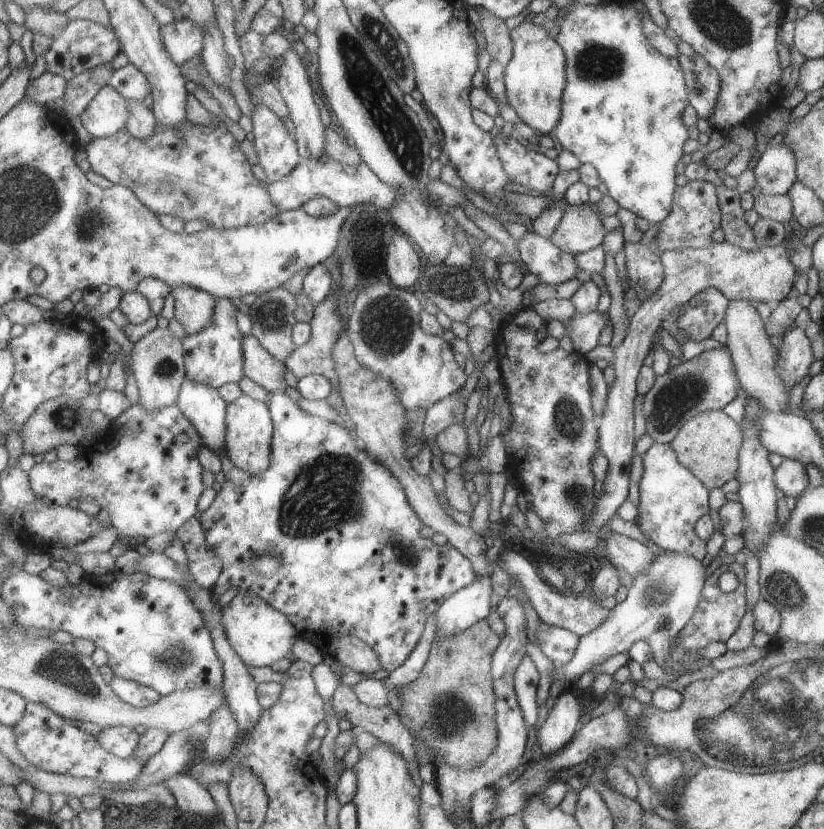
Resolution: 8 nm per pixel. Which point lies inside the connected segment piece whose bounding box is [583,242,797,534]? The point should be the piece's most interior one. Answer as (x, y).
(762, 274)

